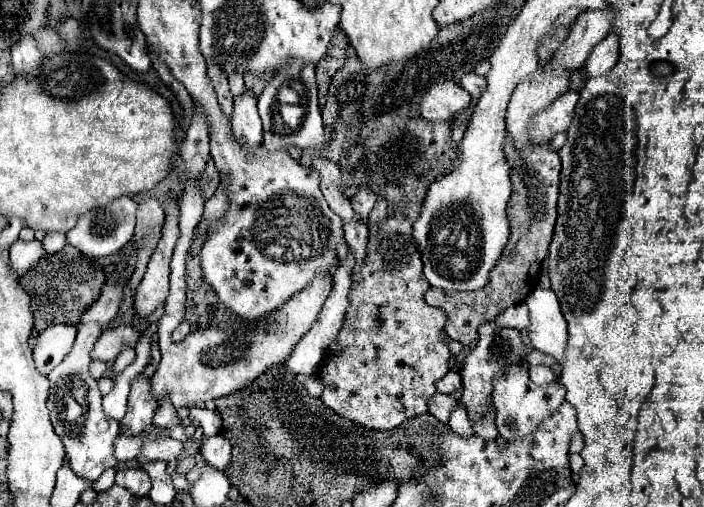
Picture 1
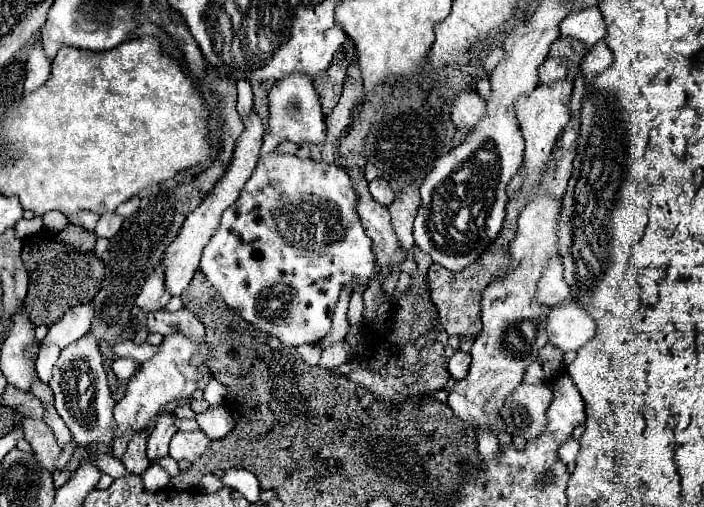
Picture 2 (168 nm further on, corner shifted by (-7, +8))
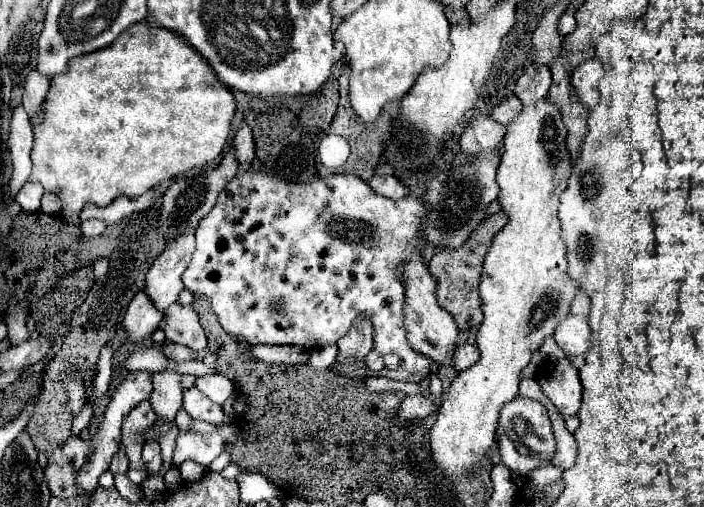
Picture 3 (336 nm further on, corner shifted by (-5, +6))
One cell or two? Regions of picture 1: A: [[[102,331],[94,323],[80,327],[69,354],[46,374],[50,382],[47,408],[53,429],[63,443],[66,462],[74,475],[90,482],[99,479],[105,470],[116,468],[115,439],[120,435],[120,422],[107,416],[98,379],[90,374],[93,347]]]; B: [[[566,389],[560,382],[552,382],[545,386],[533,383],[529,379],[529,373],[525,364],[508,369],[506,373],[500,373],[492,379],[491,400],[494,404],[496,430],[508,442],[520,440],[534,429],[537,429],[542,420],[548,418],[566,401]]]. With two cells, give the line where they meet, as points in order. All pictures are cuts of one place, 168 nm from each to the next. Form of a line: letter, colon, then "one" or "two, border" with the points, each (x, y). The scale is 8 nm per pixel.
A: one
B: one

